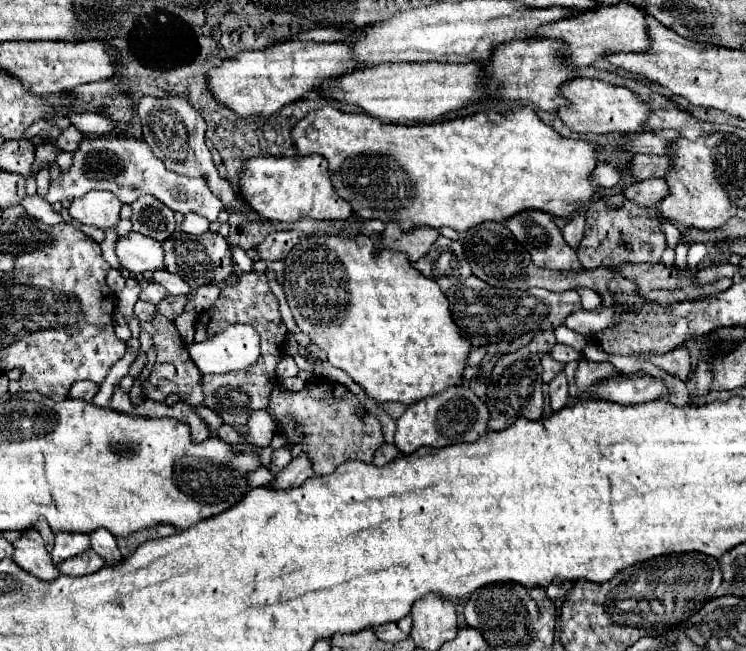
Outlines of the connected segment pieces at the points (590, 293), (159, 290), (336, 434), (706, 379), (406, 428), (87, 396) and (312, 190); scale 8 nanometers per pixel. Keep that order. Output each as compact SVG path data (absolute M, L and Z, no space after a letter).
M576 288L576 292L578 292L578 294L580 294L580 298L582 298L582 306L584 306L584 310L600 308L602 298L600 298L592 288Z
M150 282L150 284L140 292L140 300L152 302L152 304L158 304L162 298L166 298L166 290L164 290L164 286L160 286L160 284L156 284L156 282Z
M312 378L302 392L288 392L284 386L274 388L272 398L270 398L270 408L268 412L274 416L280 432L288 438L288 444L300 444L302 452L310 458L312 462L312 470L314 474L330 474L334 472L342 462L346 460L362 460L366 464L372 462L374 452L382 446L384 442L384 434L382 434L382 424L380 420L356 398L354 392L346 392L346 386L340 384L336 388L336 384L330 378Z
M700 362L696 366L696 370L694 370L694 374L690 376L690 380L686 382L688 392L708 392L710 390L710 384L712 384L710 368L708 368L708 364Z
M448 388L446 392L420 400L406 408L406 412L396 420L396 448L402 454L410 454L422 446L446 448L452 444L474 442L486 432L488 424L488 408L486 404L470 390L470 388Z
M88 380L76 382L76 384L70 388L70 398L80 398L80 400L92 402L92 398L96 396L98 390L100 390L100 386L94 384L94 382L88 382Z
M320 154L250 158L242 166L240 196L262 220L272 222L296 222L304 214L314 220L346 220L352 214L350 204L334 192L326 158Z

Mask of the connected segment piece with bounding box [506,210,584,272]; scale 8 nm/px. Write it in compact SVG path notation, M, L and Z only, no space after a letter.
M528 210L506 220L506 226L530 252L534 266L550 270L584 270L574 248L564 242L550 214Z

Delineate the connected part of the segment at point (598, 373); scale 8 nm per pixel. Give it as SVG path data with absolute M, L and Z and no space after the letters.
M580 360L578 370L576 370L576 386L580 392L586 392L592 384L606 380L610 376L616 376L616 368L608 362L590 362L590 360Z

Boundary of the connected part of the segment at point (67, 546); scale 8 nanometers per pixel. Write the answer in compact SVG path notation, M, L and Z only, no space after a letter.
M58 532L50 556L52 556L54 564L58 564L70 556L76 556L76 554L88 550L88 548L90 548L90 536L70 536L68 532Z

